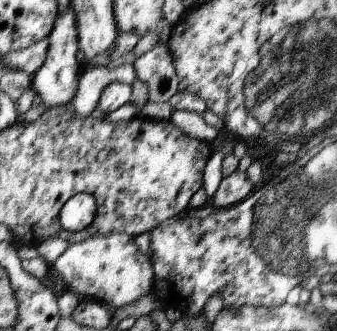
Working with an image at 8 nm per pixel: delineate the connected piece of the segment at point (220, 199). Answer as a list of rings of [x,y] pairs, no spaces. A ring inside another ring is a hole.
[[[234,171],[230,176],[223,177],[218,189],[211,199],[211,204],[218,209],[228,209],[245,200],[252,192],[252,182],[248,180],[246,171]]]

